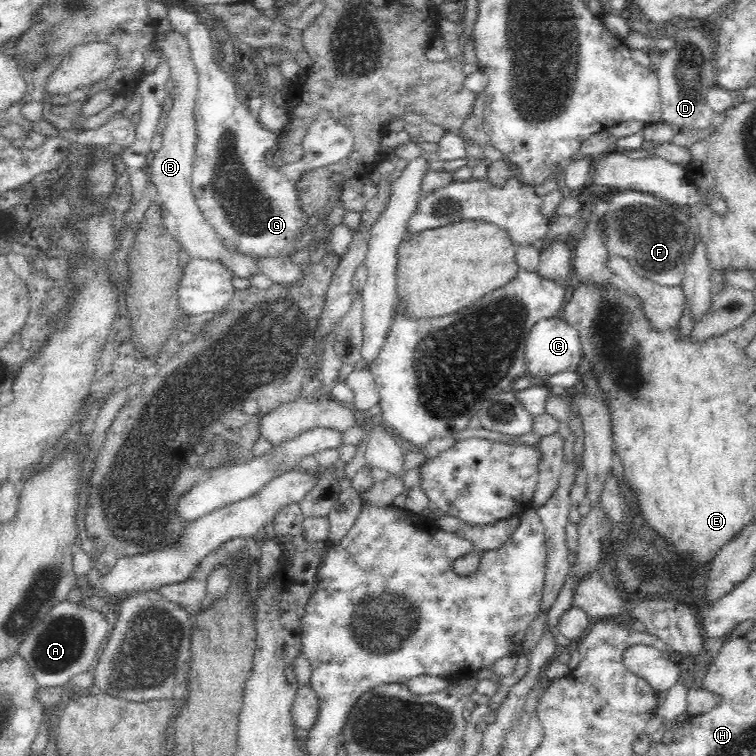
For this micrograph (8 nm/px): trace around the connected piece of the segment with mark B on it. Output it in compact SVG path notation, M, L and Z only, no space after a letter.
M172 27L166 32L160 46L170 69L170 80L175 82L175 86L172 94L173 104L161 137L161 147L153 151L147 171L150 185L155 190L154 196L160 200L168 212L168 215L165 216L166 227L174 235L180 236L180 243L192 256L192 262L200 258L222 260L236 277L245 279L252 278L254 274L263 274L257 262L242 254L224 249L212 225L208 221L206 222L203 214L200 214L191 189L191 164L195 143L194 111L199 86L197 68L191 57L188 39L176 27Z

